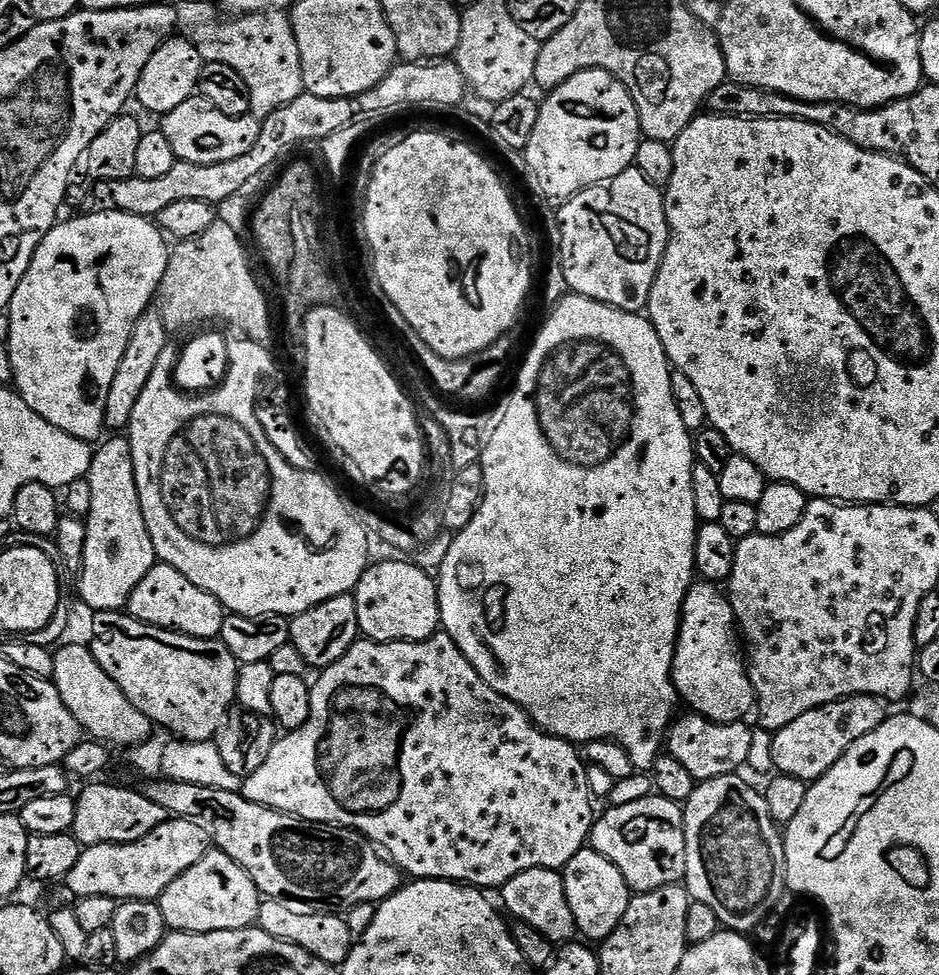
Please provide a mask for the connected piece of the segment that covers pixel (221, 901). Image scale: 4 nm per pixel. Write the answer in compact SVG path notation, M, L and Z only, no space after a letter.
M210 850L158 898L165 925L173 932L217 932L253 927L260 919L261 895L250 874L226 853Z

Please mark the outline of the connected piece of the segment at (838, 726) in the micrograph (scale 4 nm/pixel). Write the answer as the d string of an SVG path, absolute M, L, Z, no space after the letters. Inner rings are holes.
M847 696L841 700L830 702L826 706L818 706L802 718L794 718L790 726L775 729L772 740L772 764L775 771L782 776L793 776L805 782L815 782L826 775L866 734L878 730L878 726L886 719L885 701L875 696Z

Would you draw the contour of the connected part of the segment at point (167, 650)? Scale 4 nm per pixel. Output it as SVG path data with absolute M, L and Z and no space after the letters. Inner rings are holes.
M127 611L98 612L91 617L92 640L90 647L98 666L114 678L114 682L146 714L153 725L172 732L173 737L181 740L212 740L218 726L224 721L230 709L236 704L236 674L238 662L226 650L226 646L218 638L203 640L193 636L183 636L180 632L168 632L165 628L155 628L143 624L128 615Z

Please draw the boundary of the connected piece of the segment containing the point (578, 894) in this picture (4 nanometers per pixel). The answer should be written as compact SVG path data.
M585 846L578 850L578 854L574 854L574 858L570 858L570 862L562 869L562 875L566 886L566 902L570 902L570 914L574 914L577 933L588 942L603 942L610 934L614 934L634 895L626 878L622 878L622 870L618 870L610 858L598 854L595 848Z

